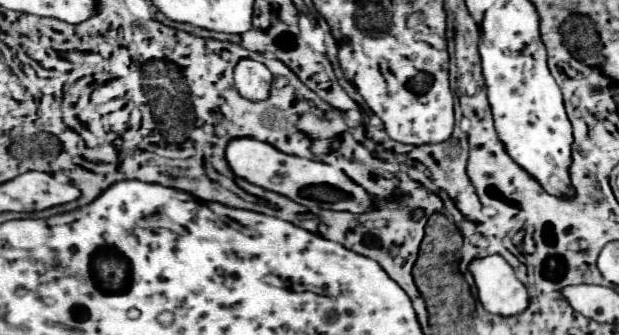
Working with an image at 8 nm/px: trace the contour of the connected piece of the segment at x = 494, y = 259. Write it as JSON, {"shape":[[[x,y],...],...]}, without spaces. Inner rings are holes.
{"shape":[[[502,255],[484,257],[484,301],[482,307],[496,315],[518,315],[528,307],[526,287],[516,279]]]}

